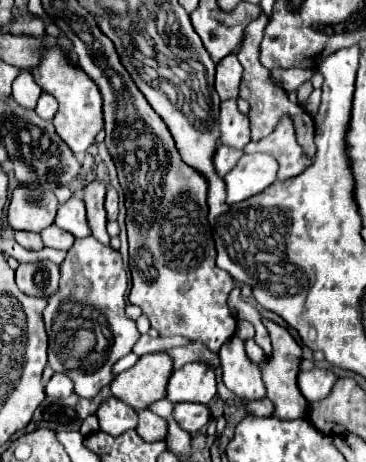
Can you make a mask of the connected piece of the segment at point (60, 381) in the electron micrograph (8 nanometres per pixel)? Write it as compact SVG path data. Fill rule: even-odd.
M55 372L45 386L45 392L47 392L47 396L55 396L55 398L69 396L73 392L73 382L65 374Z

